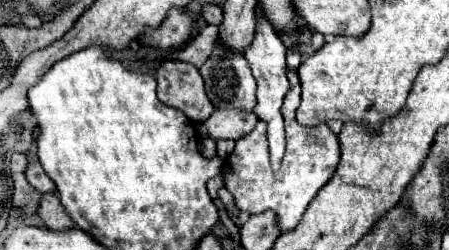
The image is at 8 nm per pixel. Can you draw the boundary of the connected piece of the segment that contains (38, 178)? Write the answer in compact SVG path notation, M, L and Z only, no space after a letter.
M40 162L30 164L30 166L26 168L26 176L28 176L30 186L36 188L38 192L42 192L42 194L46 194L46 192L54 192L54 190L56 190L54 182L46 176L46 172L44 172L42 166L40 166Z

